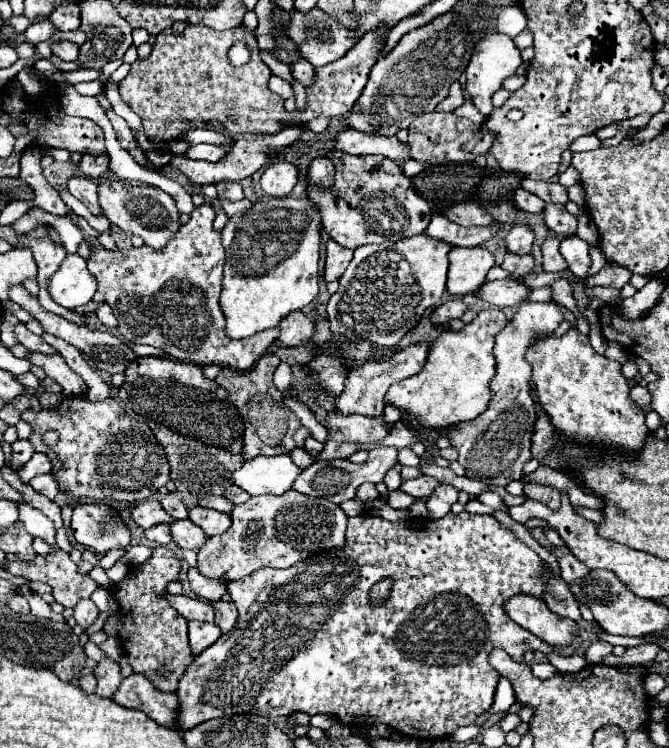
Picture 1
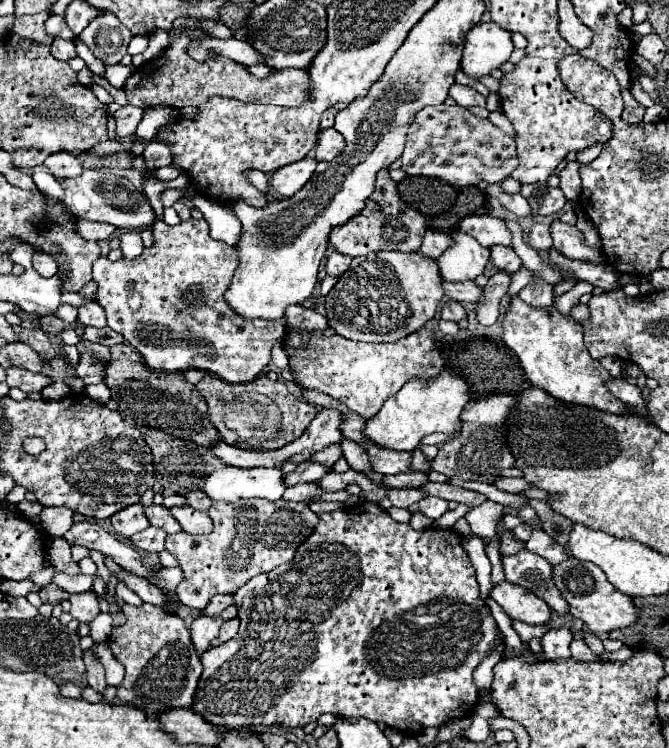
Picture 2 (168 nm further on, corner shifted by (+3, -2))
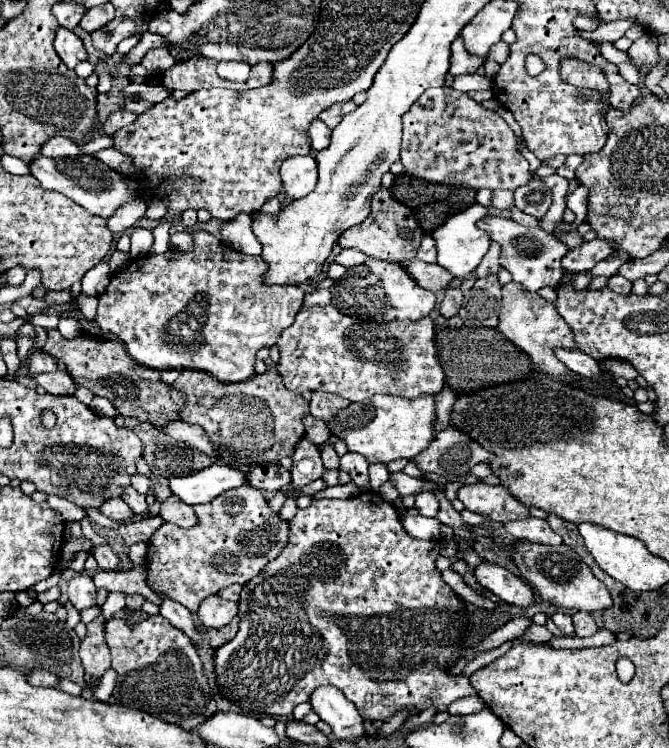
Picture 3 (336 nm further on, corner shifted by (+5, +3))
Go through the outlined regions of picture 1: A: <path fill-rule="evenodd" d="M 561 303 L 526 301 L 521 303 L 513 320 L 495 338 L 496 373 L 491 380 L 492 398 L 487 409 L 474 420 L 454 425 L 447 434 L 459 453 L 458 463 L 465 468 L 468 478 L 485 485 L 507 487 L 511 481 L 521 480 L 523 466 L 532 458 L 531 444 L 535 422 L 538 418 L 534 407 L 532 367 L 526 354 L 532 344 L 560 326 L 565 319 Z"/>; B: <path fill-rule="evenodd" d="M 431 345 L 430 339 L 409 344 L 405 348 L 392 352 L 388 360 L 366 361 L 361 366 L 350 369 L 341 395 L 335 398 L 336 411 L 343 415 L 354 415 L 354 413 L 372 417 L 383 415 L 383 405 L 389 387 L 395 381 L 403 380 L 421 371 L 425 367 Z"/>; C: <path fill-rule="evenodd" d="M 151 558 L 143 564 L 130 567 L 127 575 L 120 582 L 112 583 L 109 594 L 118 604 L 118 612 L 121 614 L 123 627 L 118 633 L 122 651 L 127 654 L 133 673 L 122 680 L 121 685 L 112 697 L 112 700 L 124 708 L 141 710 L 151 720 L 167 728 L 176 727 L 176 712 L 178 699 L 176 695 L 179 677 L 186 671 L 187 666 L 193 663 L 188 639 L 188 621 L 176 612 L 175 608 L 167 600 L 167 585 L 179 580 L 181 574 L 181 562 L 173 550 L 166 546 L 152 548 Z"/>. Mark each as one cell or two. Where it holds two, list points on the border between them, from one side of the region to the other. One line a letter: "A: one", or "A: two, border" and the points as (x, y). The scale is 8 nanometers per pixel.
A: one
B: one
C: two, border (133, 673), (140, 672), (156, 687), (175, 693)

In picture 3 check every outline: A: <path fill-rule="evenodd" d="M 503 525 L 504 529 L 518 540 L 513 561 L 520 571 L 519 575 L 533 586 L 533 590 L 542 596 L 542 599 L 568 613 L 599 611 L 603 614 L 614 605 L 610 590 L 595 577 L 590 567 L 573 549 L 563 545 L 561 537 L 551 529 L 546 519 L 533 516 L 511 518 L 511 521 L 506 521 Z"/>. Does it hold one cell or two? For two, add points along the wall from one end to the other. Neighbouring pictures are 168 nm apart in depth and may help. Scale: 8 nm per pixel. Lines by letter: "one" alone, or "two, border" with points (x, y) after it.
A: two, border (518, 541), (522, 539), (528, 540), (531, 543), (562, 545)

